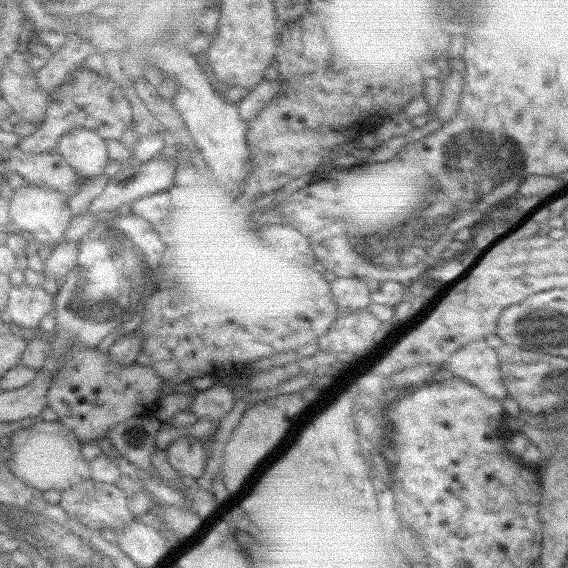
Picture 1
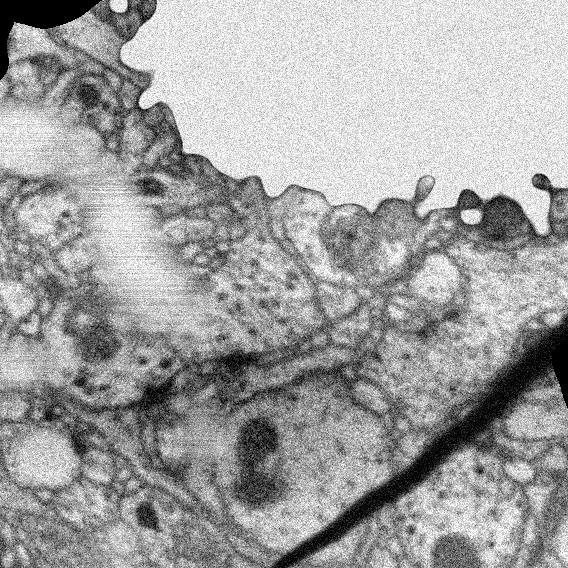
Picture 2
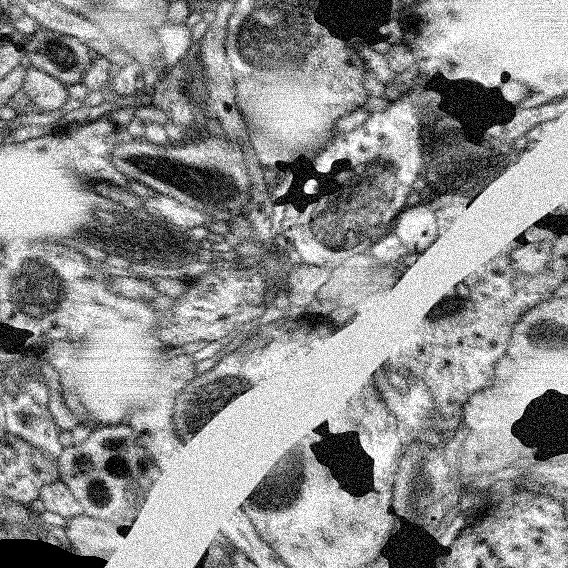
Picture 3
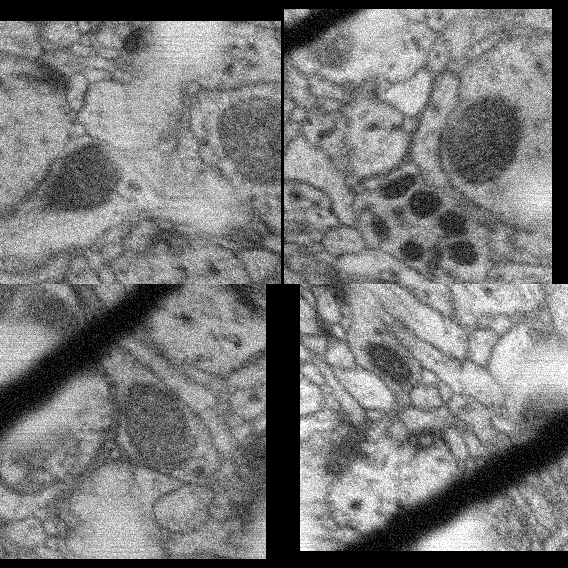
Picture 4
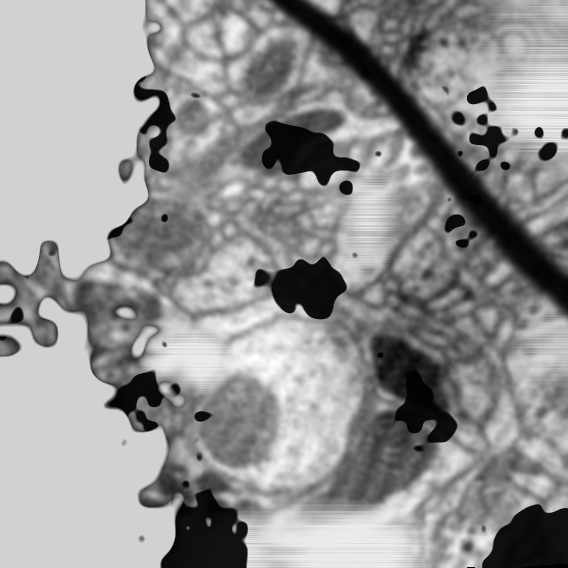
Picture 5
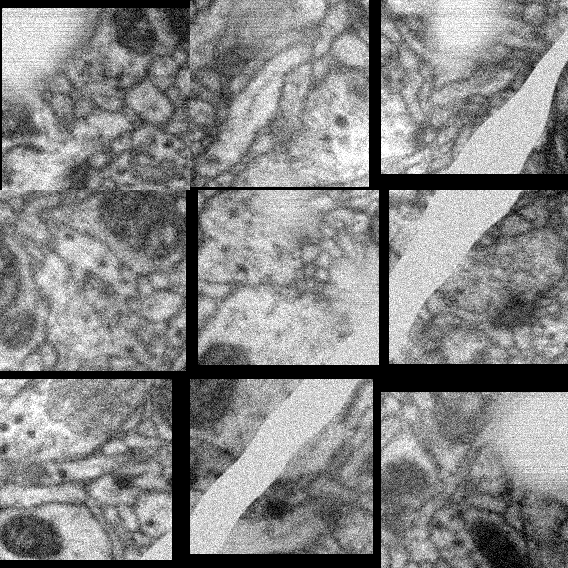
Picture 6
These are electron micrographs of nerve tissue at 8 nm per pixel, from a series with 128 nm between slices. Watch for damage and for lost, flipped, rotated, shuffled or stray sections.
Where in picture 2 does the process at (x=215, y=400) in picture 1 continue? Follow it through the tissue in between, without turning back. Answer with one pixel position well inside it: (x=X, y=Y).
(x=331, y=358)

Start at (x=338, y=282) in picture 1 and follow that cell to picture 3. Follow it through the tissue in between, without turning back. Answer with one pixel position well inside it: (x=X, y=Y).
(x=306, y=281)

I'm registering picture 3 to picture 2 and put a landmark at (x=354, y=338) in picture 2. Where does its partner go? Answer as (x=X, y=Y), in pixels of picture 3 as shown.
(x=333, y=296)

